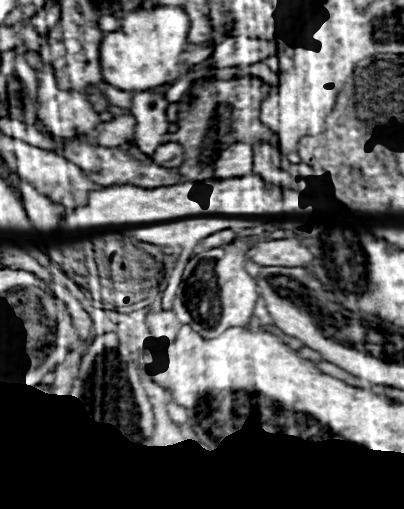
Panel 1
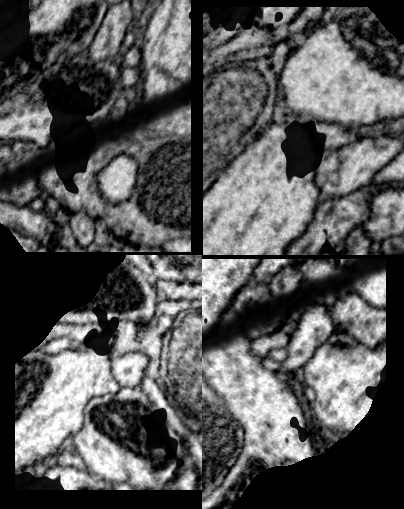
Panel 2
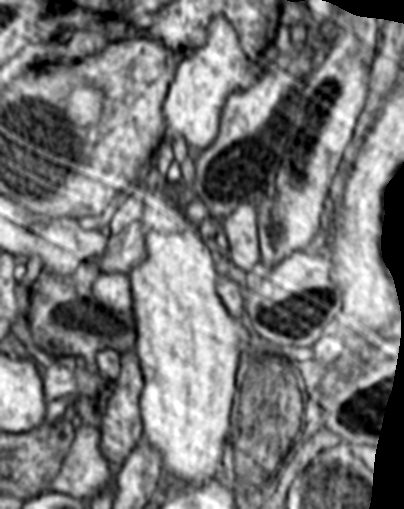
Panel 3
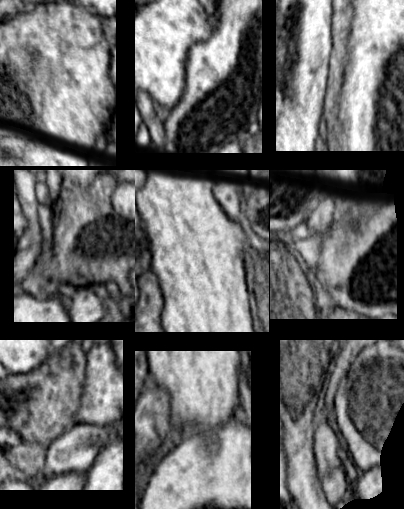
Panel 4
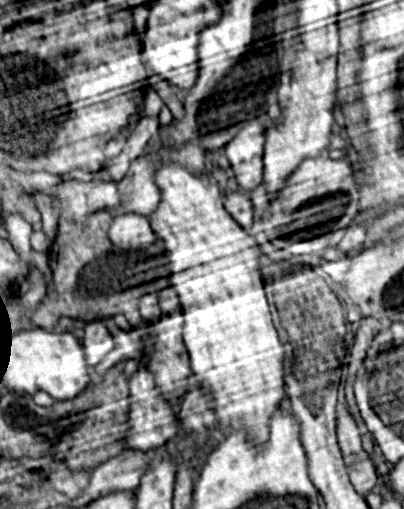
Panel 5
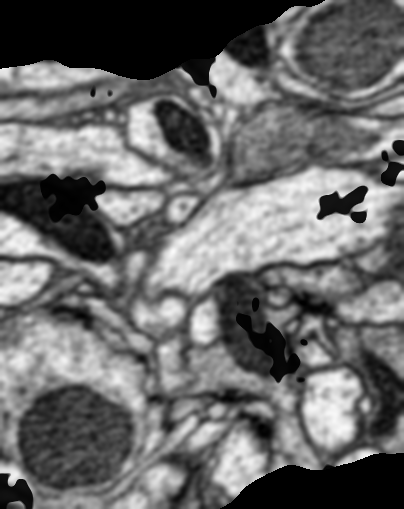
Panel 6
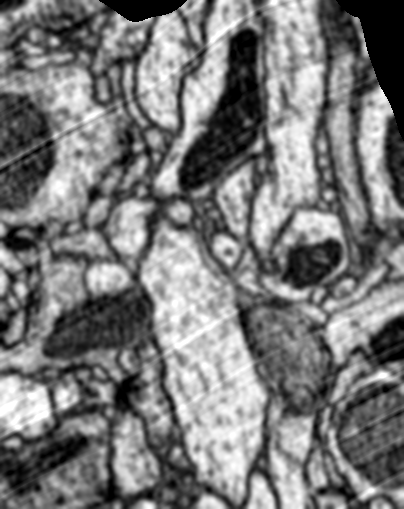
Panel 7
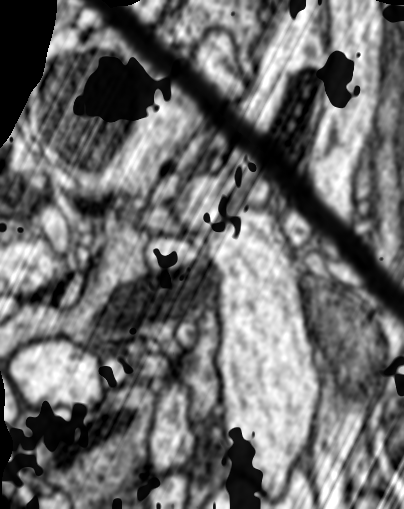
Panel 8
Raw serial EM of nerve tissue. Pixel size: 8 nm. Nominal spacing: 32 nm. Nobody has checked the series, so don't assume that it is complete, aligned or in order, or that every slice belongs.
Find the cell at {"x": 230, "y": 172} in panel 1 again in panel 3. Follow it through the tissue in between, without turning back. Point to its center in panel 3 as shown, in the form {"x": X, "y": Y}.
{"x": 113, "y": 291}

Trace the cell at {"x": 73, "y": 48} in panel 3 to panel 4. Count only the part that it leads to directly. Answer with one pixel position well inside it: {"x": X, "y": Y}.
{"x": 3, "y": 6}

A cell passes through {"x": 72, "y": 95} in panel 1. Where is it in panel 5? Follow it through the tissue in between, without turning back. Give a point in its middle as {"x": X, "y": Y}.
{"x": 152, "y": 421}

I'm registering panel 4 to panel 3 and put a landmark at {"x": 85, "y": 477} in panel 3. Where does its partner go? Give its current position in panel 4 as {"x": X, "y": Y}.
{"x": 105, "y": 400}

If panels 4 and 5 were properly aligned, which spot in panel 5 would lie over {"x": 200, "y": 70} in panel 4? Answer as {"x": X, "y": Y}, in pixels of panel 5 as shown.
{"x": 215, "y": 53}

